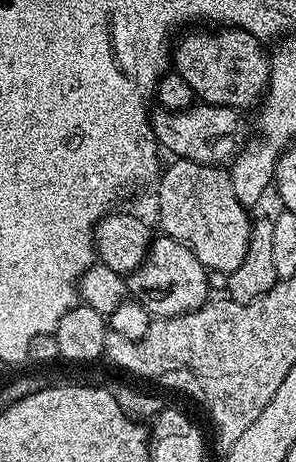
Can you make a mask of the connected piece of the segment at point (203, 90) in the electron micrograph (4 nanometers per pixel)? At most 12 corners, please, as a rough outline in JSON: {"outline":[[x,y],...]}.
{"outline":[[198,28],[172,66],[211,106],[259,105],[270,54],[241,28]]}

